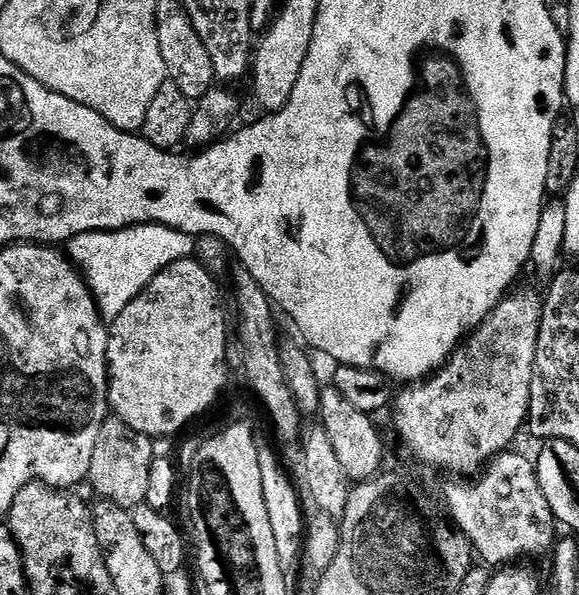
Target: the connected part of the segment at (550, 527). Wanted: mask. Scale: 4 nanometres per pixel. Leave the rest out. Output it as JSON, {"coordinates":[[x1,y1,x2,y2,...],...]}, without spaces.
{"coordinates":[[515,452,499,453,487,463,481,476,475,480,450,480,452,482,447,484,443,491,450,520,471,541,476,556,480,556,480,560,489,567,511,565,518,562,515,561,517,559,539,555,546,550,548,552,554,546,557,537,557,522,539,485,537,466,531,457,529,459]]}

